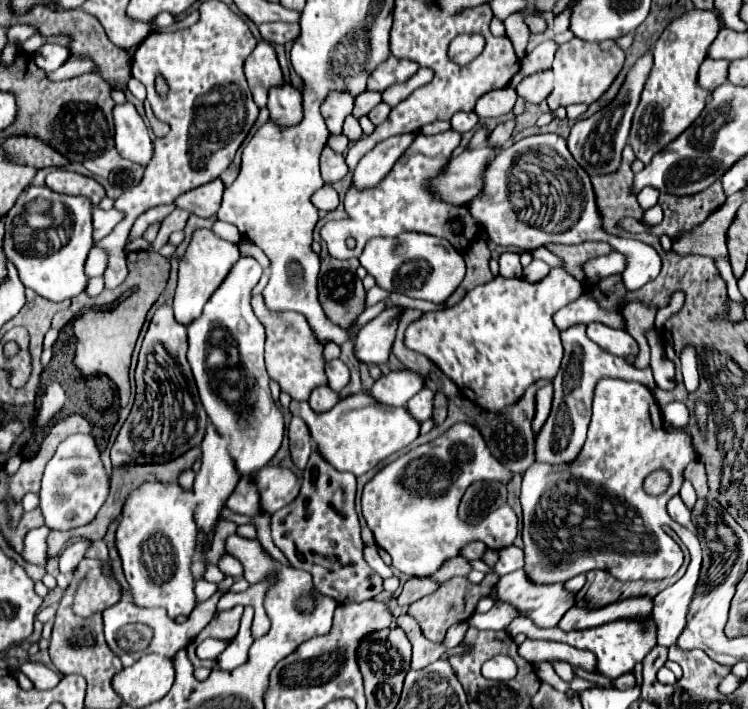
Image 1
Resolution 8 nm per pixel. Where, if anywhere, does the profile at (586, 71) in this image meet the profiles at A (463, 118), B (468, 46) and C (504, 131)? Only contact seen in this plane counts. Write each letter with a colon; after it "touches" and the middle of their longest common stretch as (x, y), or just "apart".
A: apart
B: apart
C: apart

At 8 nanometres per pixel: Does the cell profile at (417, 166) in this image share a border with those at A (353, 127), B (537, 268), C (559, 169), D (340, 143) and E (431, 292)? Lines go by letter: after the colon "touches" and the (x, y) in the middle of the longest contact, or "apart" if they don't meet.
A: apart
B: apart
C: touches (475, 218)
D: apart
E: touches (413, 231)

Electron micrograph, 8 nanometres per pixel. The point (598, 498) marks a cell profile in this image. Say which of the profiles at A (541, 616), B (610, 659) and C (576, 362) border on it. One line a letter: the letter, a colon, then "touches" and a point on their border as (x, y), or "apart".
A: touches (538, 583)
B: touches (656, 628)
C: touches (616, 378)

